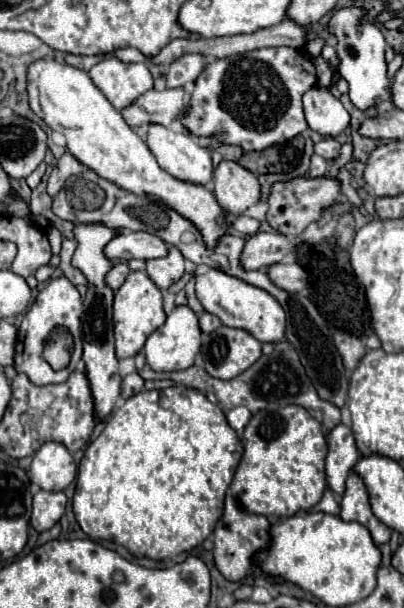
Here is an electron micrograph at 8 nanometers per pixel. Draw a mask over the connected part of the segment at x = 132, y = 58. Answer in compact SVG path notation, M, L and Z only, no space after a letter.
M131 47L129 49L117 49L115 57L121 59L123 63L143 63L143 61L147 61L147 57L141 51L135 51Z

